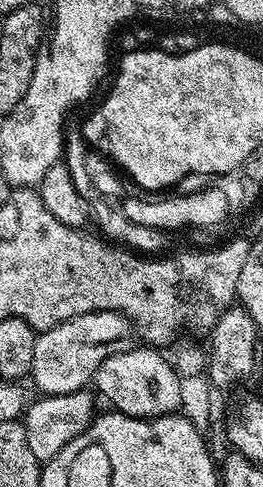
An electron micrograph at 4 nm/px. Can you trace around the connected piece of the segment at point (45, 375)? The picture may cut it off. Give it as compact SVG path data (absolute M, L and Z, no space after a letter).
M90 311L84 315L73 317L64 323L58 323L53 329L40 331L36 334L33 345L33 361L31 362L30 382L35 382L35 387L43 395L68 395L74 391L84 390L94 380L99 366L110 355L119 351L126 351L132 346L133 324L121 313L116 311Z

